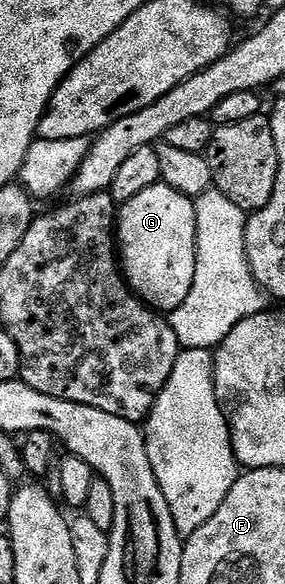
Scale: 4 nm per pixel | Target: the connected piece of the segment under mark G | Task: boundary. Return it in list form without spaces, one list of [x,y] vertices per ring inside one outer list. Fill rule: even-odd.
[[[162,182],[149,186],[149,190],[141,190],[137,198],[118,209],[117,256],[121,261],[121,271],[127,281],[127,287],[147,307],[160,314],[170,314],[185,302],[185,298],[189,298],[189,290],[193,290],[193,274],[197,270],[196,234],[197,214],[194,199]]]

